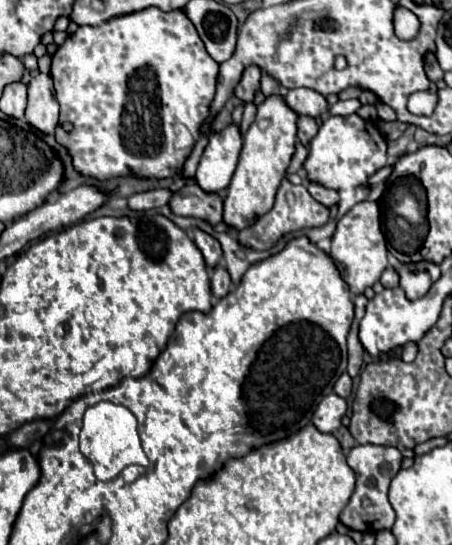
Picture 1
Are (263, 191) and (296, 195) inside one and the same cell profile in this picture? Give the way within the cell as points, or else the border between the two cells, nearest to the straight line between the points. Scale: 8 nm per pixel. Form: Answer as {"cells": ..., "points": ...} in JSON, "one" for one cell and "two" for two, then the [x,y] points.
{"cells":"two","points":[[235,232],[249,228],[260,216],[271,211],[278,188],[286,177]]}

